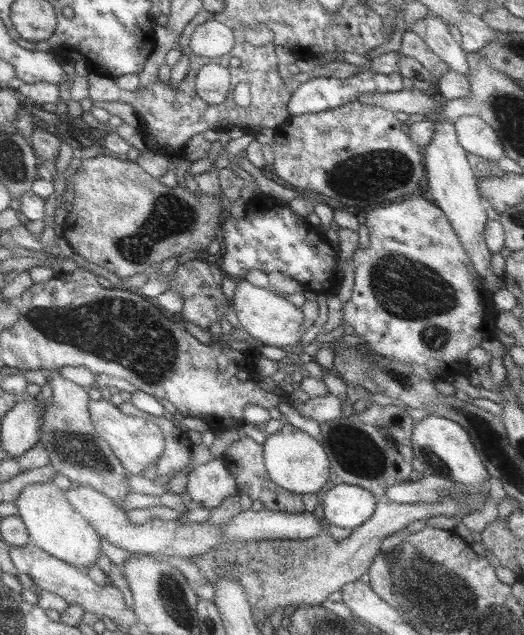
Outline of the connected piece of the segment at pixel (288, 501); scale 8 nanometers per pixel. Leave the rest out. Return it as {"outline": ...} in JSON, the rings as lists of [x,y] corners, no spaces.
{"outline":[[[250,437],[234,442],[223,455],[223,461],[226,463],[230,474],[235,478],[235,484],[239,494],[246,494],[252,500],[259,500],[270,511],[278,513],[300,514],[306,513],[302,502],[302,495],[293,494],[290,490],[284,490],[276,486],[268,478],[266,467],[263,466],[263,448],[262,444],[258,444]]]}

